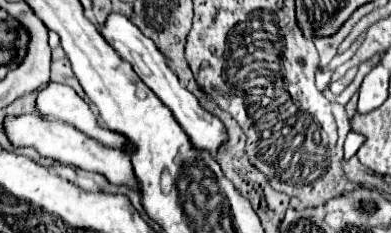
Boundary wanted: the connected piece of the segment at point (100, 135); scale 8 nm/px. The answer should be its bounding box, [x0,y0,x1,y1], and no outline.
[35,91,133,149]

